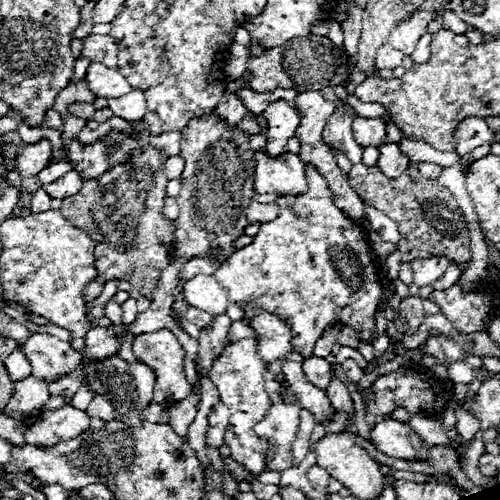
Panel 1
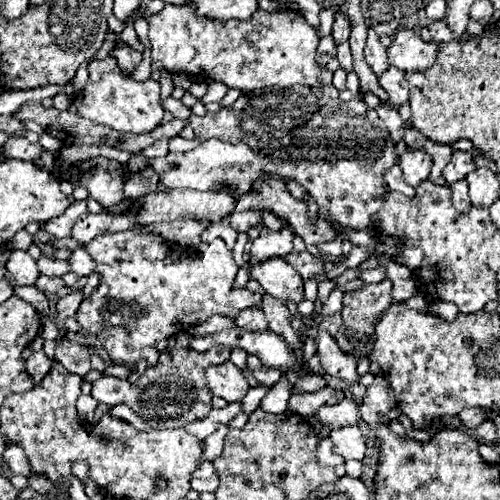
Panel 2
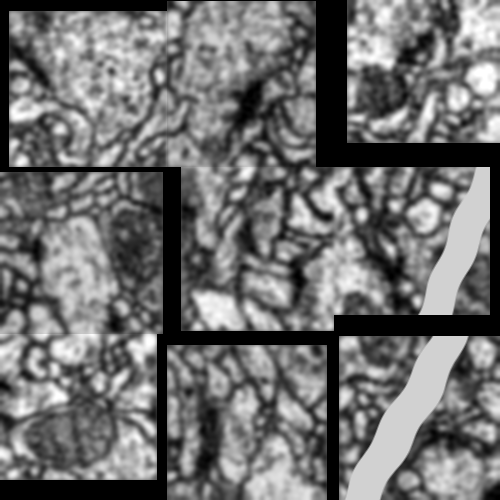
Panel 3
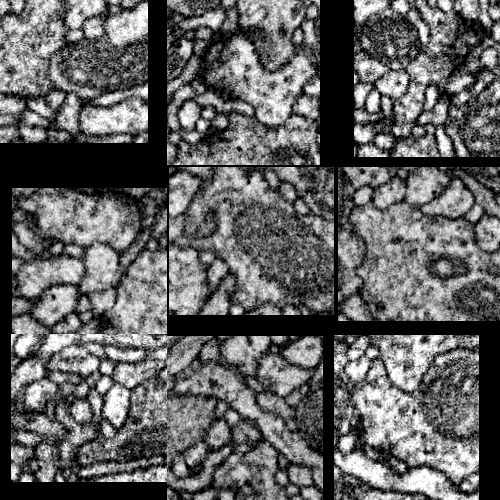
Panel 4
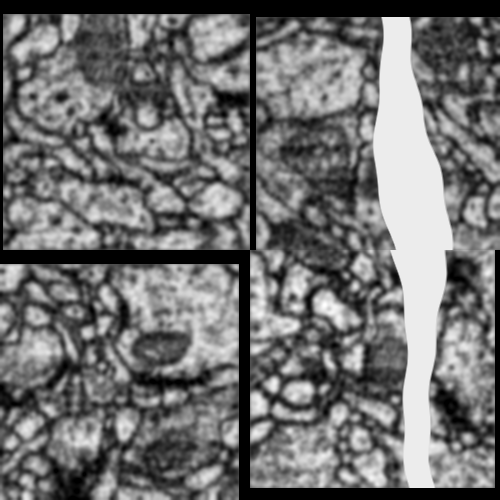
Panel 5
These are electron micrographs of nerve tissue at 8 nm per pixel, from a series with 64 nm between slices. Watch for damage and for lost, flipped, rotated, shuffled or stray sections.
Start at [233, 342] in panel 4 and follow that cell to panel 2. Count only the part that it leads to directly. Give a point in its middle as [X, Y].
[270, 244]

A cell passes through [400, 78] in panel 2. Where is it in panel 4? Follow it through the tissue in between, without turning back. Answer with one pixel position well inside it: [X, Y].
[394, 84]

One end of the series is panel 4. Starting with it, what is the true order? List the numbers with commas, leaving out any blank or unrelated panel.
4, 1, 5, 3, 2

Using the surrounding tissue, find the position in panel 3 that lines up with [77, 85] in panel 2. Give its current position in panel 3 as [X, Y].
[144, 418]

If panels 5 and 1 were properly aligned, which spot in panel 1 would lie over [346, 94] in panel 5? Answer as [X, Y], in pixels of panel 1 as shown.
[48, 224]

